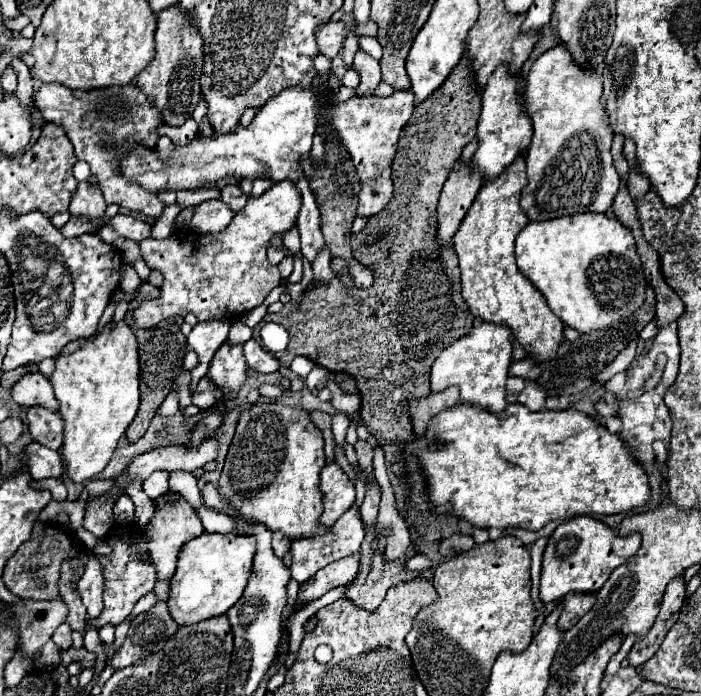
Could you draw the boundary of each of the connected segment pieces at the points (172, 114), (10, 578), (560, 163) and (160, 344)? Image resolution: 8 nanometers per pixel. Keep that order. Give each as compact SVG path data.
M180 8L172 12L162 12L158 16L156 28L156 56L154 60L136 76L136 86L148 96L148 102L162 108L162 118L168 126L182 126L200 102L200 56L202 40L184 24L184 14Z
M36 522L32 528L30 540L26 540L16 554L6 562L2 580L6 588L20 596L20 598L34 598L34 600L56 600L60 598L58 586L60 586L60 568L62 562L72 558L72 550L76 550L76 540L70 530L62 524L54 522Z
M560 44L544 52L532 64L526 78L524 112L530 116L534 126L532 144L528 146L524 154L528 186L522 190L522 198L520 198L520 206L524 208L528 220L544 222L544 220L560 218L566 214L608 212L614 204L620 178L610 156L612 132L608 128L608 122L602 110L602 78L594 72L582 70L576 64L572 64L570 52Z
M174 316L174 318L166 318L160 324L140 330L134 328L134 334L138 338L138 352L140 352L140 408L136 418L132 420L132 424L128 426L128 440L136 442L144 436L144 432L148 430L150 420L154 418L158 406L162 404L162 400L168 396L168 392L172 390L174 378L178 374L178 368L182 366L184 354L186 354L186 336L180 332L184 318Z

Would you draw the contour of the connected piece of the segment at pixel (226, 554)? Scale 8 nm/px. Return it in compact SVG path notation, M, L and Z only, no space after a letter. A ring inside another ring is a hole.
M202 532L184 544L178 556L178 570L170 580L168 608L178 626L196 624L226 614L242 596L256 554L256 536L252 534L210 534Z

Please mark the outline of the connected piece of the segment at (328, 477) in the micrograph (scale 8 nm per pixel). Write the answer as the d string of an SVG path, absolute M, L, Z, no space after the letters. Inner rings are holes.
M336 460L326 462L326 466L320 472L322 478L322 492L324 492L324 524L332 526L336 518L340 518L340 512L348 508L348 504L354 502L354 482L348 478L348 474L340 468Z

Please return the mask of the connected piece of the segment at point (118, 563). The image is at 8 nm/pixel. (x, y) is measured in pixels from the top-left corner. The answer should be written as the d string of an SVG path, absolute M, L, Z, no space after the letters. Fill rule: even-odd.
M138 528L134 532L124 532L116 534L112 532L106 540L112 548L112 554L108 556L98 556L102 564L102 576L104 576L104 610L102 614L92 620L96 628L104 624L120 624L132 610L132 606L148 592L154 590L156 584L156 568L146 560L148 556L148 534L146 530Z

